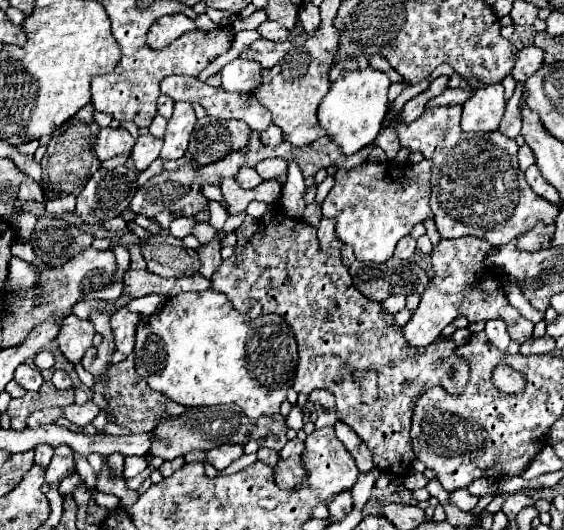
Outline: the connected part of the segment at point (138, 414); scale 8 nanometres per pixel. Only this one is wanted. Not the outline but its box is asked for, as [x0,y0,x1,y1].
[96,359,188,433]

